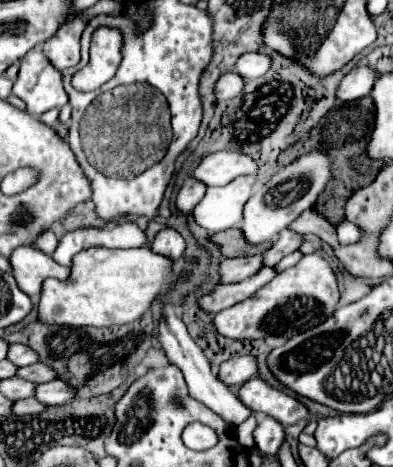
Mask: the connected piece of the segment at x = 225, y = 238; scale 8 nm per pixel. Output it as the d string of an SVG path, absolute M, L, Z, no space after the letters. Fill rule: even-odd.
M231 228L231 230L217 232L217 234L213 234L209 240L219 246L221 254L223 254L225 258L263 254L267 248L271 248L271 242L267 242L267 244L257 244L257 246L247 244L247 242L243 240L243 234L239 232L239 228Z

